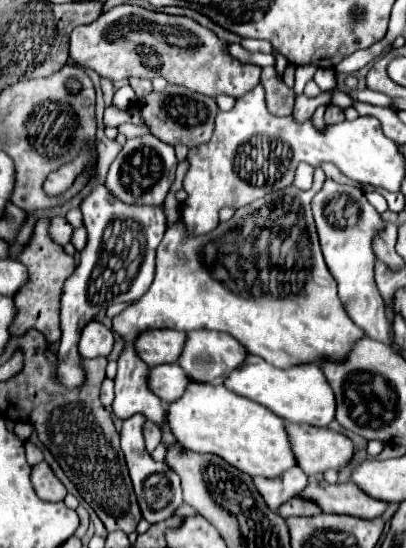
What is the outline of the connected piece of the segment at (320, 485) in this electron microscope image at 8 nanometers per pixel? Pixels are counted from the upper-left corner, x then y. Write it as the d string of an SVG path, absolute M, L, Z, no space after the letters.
M310 481L306 489L302 491L304 497L316 501L324 513L336 513L336 515L350 515L350 517L362 517L362 519L374 519L380 517L388 503L378 501L358 489L352 481L348 483L326 483L326 481Z

